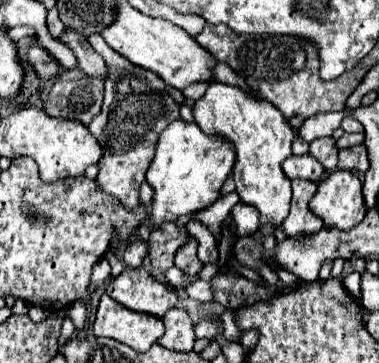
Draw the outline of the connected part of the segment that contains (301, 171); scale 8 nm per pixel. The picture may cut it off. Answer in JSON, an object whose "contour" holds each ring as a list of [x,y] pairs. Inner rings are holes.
{"contour":[[[291,155],[289,159],[285,159],[283,161],[283,171],[285,171],[285,175],[289,177],[289,179],[307,179],[307,181],[321,181],[321,177],[323,177],[323,165],[315,159],[315,157],[311,157],[311,155],[301,155],[301,157],[295,157],[295,155]]]}

